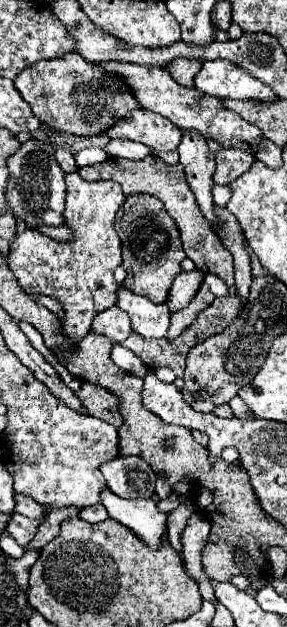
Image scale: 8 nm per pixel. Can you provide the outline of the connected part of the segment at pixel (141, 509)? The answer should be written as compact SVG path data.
M106 488L102 492L102 504L112 520L130 528L142 542L146 542L146 546L162 546L168 514L160 512L154 500L124 500Z

